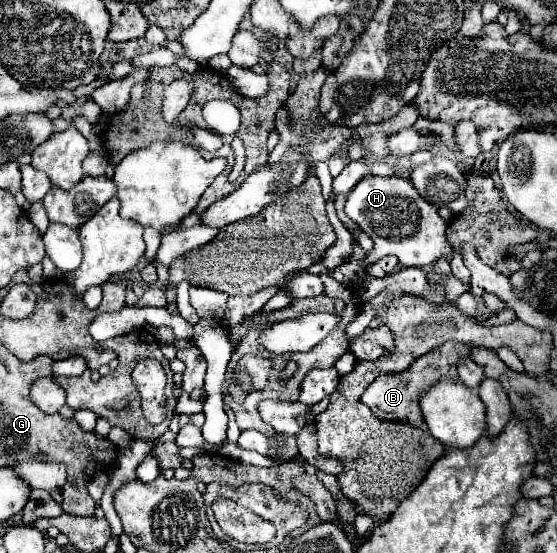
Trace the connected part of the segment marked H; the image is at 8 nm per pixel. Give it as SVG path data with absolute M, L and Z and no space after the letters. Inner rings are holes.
M364 177L364 181L360 181L348 195L346 201L346 215L360 225L360 229L374 241L374 249L366 255L366 257L374 257L374 261L386 257L386 255L394 255L398 257L402 267L426 267L436 263L438 259L452 259L452 249L446 241L446 221L438 215L438 207L428 203L424 197L420 197L420 193L414 189L410 179L404 177Z

